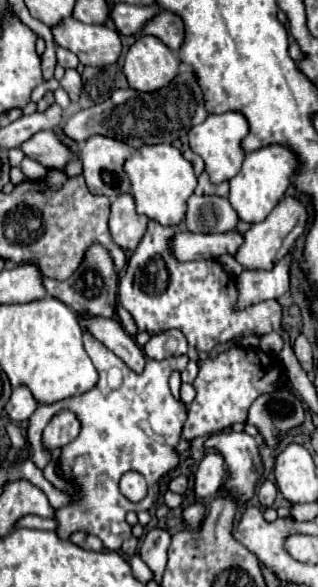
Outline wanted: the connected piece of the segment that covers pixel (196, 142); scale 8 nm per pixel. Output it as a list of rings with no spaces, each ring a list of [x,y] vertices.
[[[228,111],[228,113],[222,113],[222,115],[208,115],[208,119],[204,123],[194,125],[188,131],[190,149],[204,159],[206,173],[210,175],[210,181],[214,185],[218,185],[222,181],[230,181],[240,171],[242,161],[244,161],[240,141],[246,135],[248,135],[248,121],[242,113],[236,113],[236,111]]]

